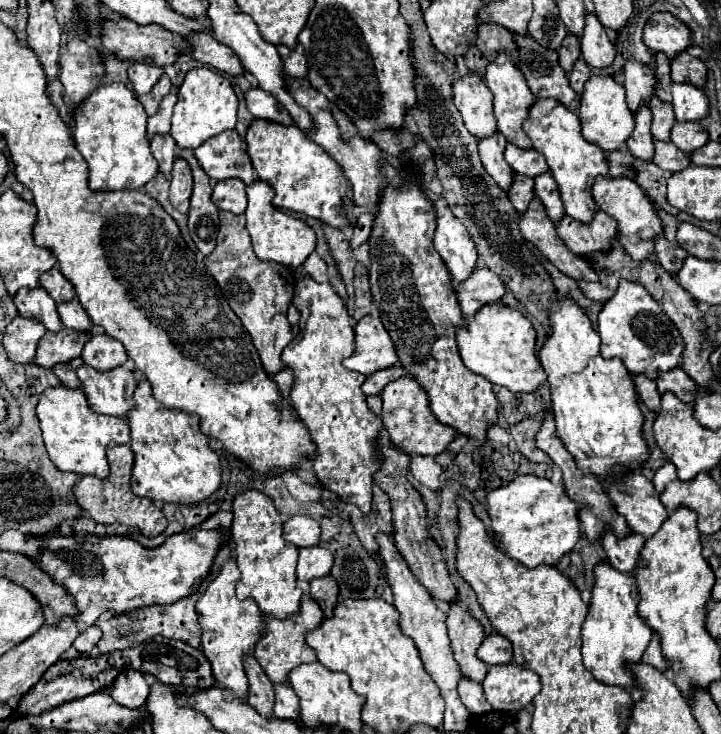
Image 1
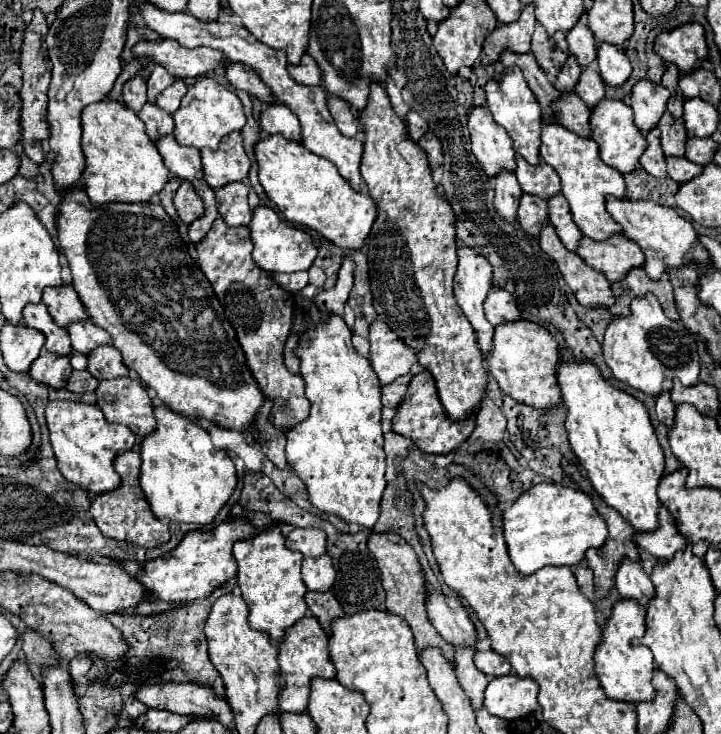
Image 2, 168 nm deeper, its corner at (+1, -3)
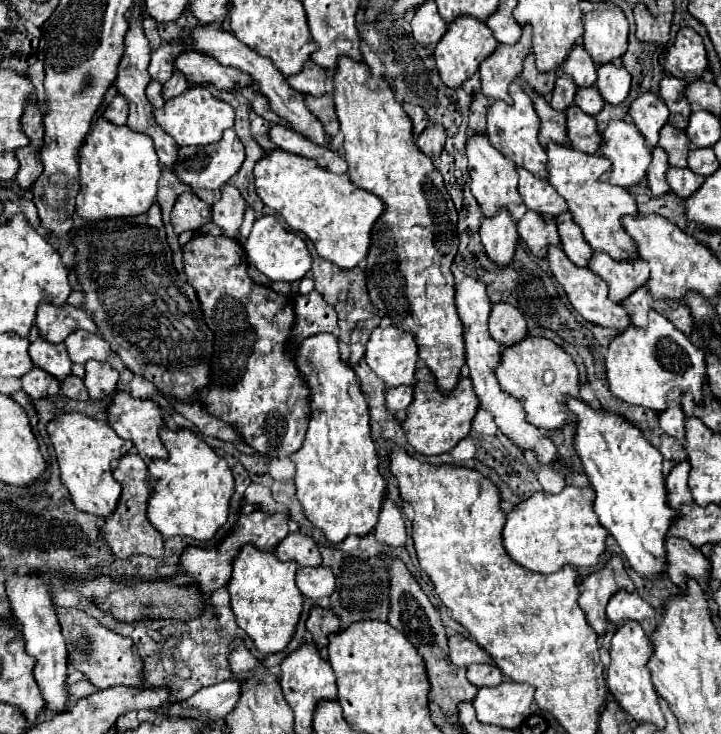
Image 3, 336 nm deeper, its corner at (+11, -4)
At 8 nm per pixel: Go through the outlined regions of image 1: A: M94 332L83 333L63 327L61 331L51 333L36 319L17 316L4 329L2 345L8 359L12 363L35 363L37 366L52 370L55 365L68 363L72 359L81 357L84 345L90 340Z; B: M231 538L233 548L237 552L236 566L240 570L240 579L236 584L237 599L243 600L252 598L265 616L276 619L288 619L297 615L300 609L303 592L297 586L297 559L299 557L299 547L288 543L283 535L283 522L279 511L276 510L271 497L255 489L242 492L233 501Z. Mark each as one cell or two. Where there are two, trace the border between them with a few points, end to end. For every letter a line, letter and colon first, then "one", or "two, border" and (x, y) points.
A: two, border (47, 331), (37, 343), (33, 361)
B: one

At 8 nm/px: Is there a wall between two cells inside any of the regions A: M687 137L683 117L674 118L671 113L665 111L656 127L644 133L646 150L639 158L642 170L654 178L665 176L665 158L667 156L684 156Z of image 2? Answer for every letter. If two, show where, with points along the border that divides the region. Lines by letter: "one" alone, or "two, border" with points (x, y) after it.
A: two, border (656, 127), (659, 131), (660, 148), (665, 157)

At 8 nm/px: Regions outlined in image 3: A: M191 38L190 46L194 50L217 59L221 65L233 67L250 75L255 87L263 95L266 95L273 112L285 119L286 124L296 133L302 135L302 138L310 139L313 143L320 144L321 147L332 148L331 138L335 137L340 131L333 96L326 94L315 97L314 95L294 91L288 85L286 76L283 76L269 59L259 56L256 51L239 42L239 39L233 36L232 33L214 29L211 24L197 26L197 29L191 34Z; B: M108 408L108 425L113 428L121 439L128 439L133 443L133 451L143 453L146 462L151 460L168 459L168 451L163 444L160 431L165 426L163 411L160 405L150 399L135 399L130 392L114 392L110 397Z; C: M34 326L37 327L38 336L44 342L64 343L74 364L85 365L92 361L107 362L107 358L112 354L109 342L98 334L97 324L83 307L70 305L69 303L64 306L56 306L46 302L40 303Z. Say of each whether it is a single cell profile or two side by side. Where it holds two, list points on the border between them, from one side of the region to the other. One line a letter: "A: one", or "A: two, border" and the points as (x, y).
A: two, border (304, 94), (304, 106), (317, 119), (330, 138)
B: one
C: two, border (97, 333), (83, 329), (74, 330), (64, 342)

